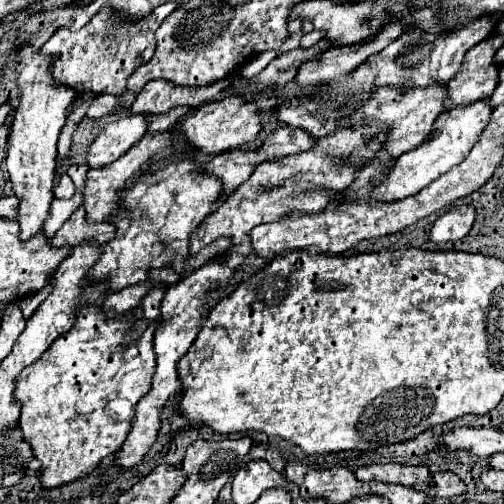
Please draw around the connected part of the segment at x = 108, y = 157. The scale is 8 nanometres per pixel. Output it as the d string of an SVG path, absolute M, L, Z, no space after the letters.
M125 115L107 125L91 143L87 153L89 167L105 167L125 155L147 133L145 115Z

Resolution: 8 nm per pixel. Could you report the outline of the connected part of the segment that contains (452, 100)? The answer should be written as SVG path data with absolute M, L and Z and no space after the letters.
M493 35L469 49L459 73L449 81L449 97L445 101L447 109L455 105L469 105L493 95L499 73L499 67L493 65L493 57L501 45L503 37Z

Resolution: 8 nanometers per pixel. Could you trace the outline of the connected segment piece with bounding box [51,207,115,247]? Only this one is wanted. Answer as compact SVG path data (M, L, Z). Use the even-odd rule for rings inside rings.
M79 207L65 223L63 227L55 233L55 237L51 239L51 243L55 247L77 247L81 243L91 243L97 247L103 247L105 243L109 243L115 237L115 225L107 221L103 223L89 223L85 219L85 211L83 207Z

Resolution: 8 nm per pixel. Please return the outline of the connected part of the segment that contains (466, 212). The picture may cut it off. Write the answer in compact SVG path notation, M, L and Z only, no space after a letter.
M457 207L441 215L433 229L431 229L431 241L433 243L447 243L463 239L471 225L475 221L475 209L473 207Z

